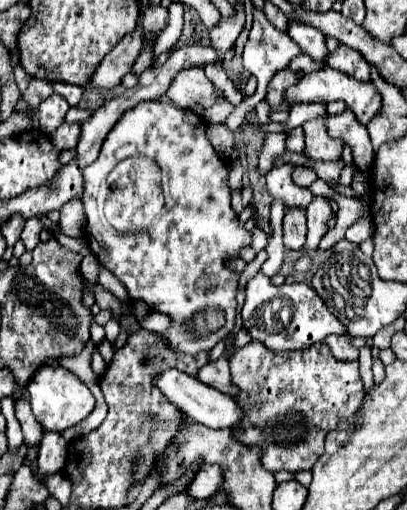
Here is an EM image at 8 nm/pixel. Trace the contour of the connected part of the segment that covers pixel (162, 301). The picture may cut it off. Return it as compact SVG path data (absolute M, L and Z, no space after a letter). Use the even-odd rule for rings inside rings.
M146 101L138 103L138 107L132 107L118 119L114 129L108 133L100 157L84 169L84 211L86 211L86 241L90 245L90 251L96 255L96 259L112 271L128 289L132 301L142 299L148 303L152 311L160 311L172 317L172 327L164 333L166 339L170 339L170 345L178 351L186 353L198 353L198 351L210 351L226 333L234 329L234 317L236 317L236 287L238 287L238 273L226 267L228 257L238 257L238 251L246 245L250 245L250 231L238 227L238 217L230 207L230 189L228 189L228 163L220 159L220 155L214 151L206 137L206 121L198 115L194 115L190 109L180 109L168 101ZM144 155L158 163L162 169L162 187L164 187L164 207L162 211L152 219L150 227L144 227L142 231L116 231L106 213L104 203L110 191L108 173L126 157ZM204 307L228 307L228 321L218 331L196 335L190 329L190 321L200 309Z

